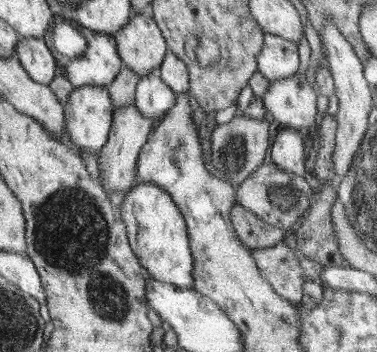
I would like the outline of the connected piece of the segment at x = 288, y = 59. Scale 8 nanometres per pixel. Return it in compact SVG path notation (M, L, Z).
M266 34L265 46L259 59L258 70L269 81L295 75L299 70L299 48L280 35Z

